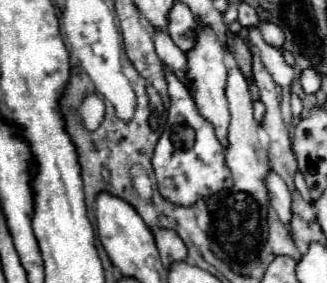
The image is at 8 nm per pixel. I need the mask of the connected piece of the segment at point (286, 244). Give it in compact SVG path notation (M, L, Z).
M273 211L269 213L269 239L267 239L267 243L269 243L275 257L285 255L285 257L291 257L293 261L299 261L303 257L303 253L293 243L289 229L279 221L279 217Z

